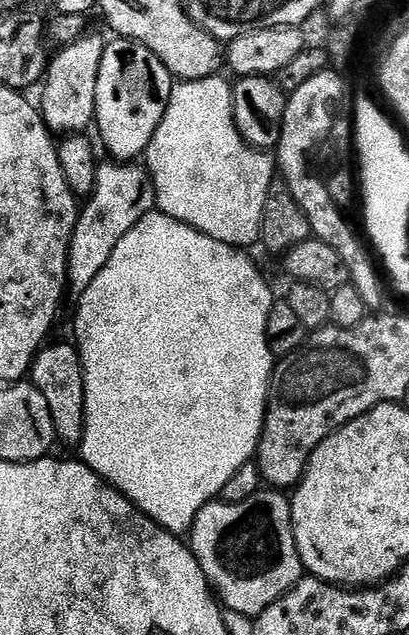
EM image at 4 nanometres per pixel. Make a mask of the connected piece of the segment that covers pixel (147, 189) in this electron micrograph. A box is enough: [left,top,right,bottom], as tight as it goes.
[68,161,156,297]

